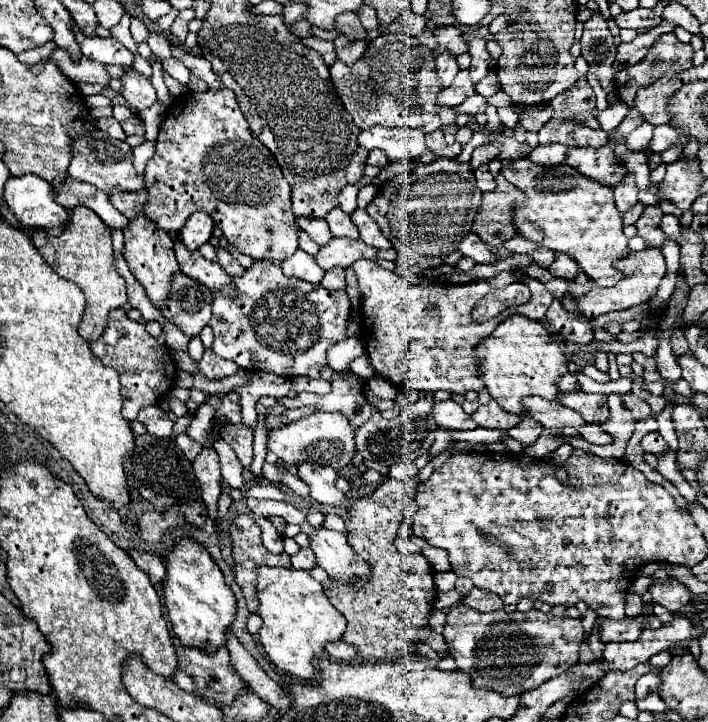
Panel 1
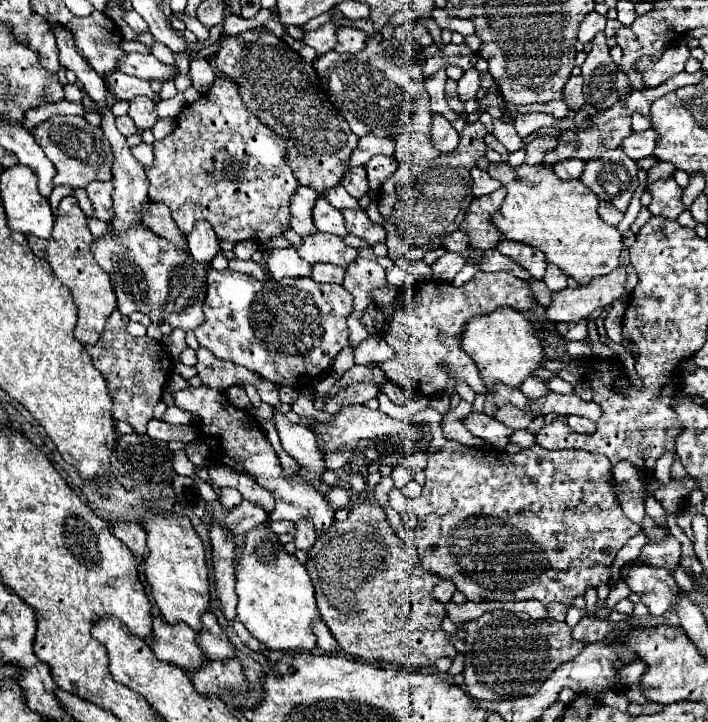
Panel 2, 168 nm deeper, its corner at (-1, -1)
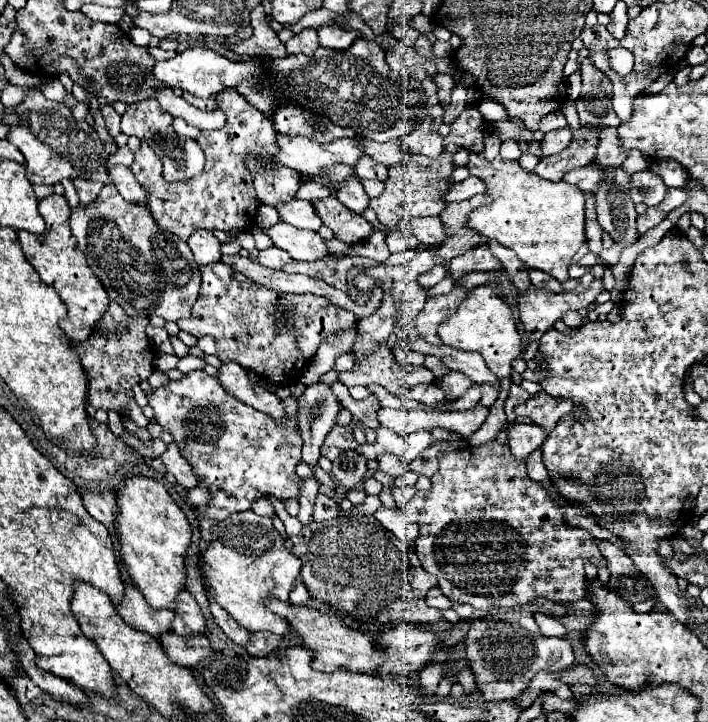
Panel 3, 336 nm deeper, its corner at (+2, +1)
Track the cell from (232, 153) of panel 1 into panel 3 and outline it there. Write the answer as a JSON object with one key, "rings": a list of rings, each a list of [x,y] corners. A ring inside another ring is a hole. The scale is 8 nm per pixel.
{"rings":[[[234,88],[228,92],[220,92],[216,96],[220,100],[218,110],[226,114],[226,126],[222,130],[202,130],[198,144],[206,154],[206,166],[202,174],[186,180],[168,184],[162,178],[162,164],[156,152],[142,142],[140,150],[134,154],[132,172],[138,184],[148,192],[148,206],[156,216],[160,228],[170,230],[180,236],[180,240],[188,240],[196,230],[232,230],[252,226],[260,200],[256,200],[256,192],[252,188],[252,172],[244,168],[244,156],[264,156],[272,160],[272,152],[276,152],[276,130],[274,124],[256,108],[252,108]]]}

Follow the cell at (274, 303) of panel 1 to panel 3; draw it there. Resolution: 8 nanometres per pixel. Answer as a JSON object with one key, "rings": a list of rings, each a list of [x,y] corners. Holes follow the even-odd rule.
{"rings":[[[216,262],[200,268],[202,272],[202,286],[196,304],[192,306],[192,314],[186,320],[178,320],[178,328],[184,332],[200,336],[214,336],[216,340],[216,356],[222,362],[236,360],[238,364],[244,364],[244,368],[256,372],[258,376],[270,380],[276,386],[290,386],[296,382],[296,376],[302,372],[306,362],[316,354],[320,342],[336,332],[348,330],[356,324],[356,318],[352,312],[338,308],[330,304],[326,298],[314,296],[314,294],[286,294],[270,290],[262,284],[252,282],[250,278],[242,276],[240,272],[232,270],[228,264]]]}

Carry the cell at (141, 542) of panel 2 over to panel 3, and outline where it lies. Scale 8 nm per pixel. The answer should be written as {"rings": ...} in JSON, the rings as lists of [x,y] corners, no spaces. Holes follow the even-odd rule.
{"rings":[[[80,490],[80,496],[84,500],[84,508],[92,518],[102,522],[104,526],[112,528],[114,526],[114,516],[116,516],[116,496],[112,492],[90,492],[90,490]]]}

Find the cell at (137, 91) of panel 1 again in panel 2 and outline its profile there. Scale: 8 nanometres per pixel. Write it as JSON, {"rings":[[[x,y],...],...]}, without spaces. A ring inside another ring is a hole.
{"rings":[[[135,96],[133,100],[129,100],[131,108],[129,108],[129,116],[133,118],[135,126],[139,130],[151,128],[157,122],[157,114],[155,114],[155,104],[151,98],[147,96]]]}

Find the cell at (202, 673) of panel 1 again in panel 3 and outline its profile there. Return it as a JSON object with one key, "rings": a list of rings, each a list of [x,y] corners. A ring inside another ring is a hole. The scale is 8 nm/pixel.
{"rings":[[[124,584],[124,596],[120,602],[114,602],[118,614],[124,618],[126,624],[148,632],[152,636],[160,636],[162,632],[170,632],[170,622],[174,618],[172,610],[156,610],[152,608],[144,596],[138,592],[136,586]]]}

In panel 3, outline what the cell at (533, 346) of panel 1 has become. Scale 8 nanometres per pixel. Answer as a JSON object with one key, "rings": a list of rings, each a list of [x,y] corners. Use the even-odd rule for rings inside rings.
{"rings":[[[489,285],[472,288],[468,296],[460,302],[458,310],[438,326],[438,334],[442,344],[448,344],[460,350],[476,350],[478,354],[482,354],[488,368],[498,378],[510,376],[512,374],[510,362],[522,354],[522,338],[512,318],[512,310]]]}

